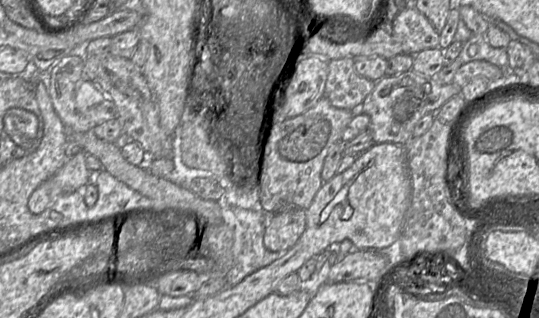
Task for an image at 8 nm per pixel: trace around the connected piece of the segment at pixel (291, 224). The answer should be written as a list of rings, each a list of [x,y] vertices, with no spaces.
[[[304,209],[282,210],[270,216],[263,242],[270,251],[290,249],[300,238],[306,226]]]

